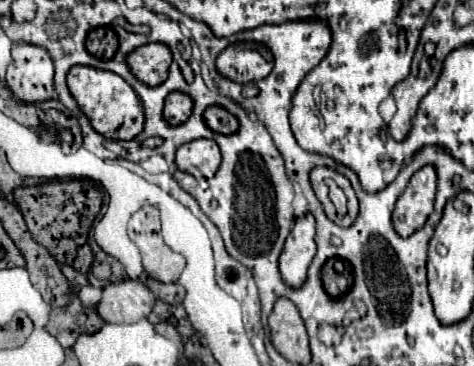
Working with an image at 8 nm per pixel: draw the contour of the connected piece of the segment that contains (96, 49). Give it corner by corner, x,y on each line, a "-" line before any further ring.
96,28
90,32
86,40
86,48
96,58
112,58
118,50
118,38
110,28

